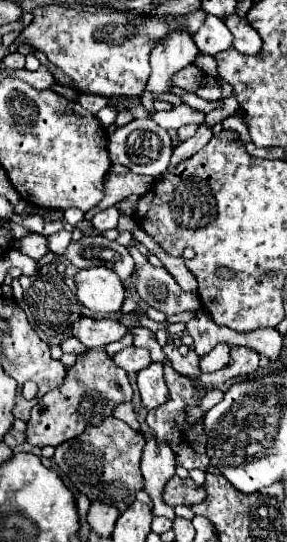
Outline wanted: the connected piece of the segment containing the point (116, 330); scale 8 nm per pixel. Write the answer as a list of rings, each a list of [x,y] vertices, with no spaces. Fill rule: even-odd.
[[[81,317],[73,329],[73,337],[79,339],[87,349],[95,347],[105,347],[113,341],[119,341],[125,337],[127,329],[119,321],[113,319],[91,319],[91,317]]]

